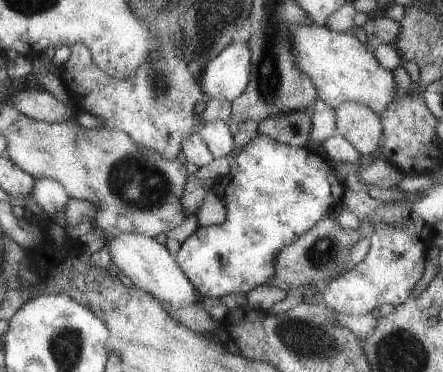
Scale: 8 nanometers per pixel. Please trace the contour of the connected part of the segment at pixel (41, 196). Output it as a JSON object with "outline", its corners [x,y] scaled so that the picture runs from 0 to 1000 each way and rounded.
{"outline":[[[79,478],[68,530],[95,556],[113,589],[140,559],[147,562],[160,532],[131,487],[113,478]]]}

